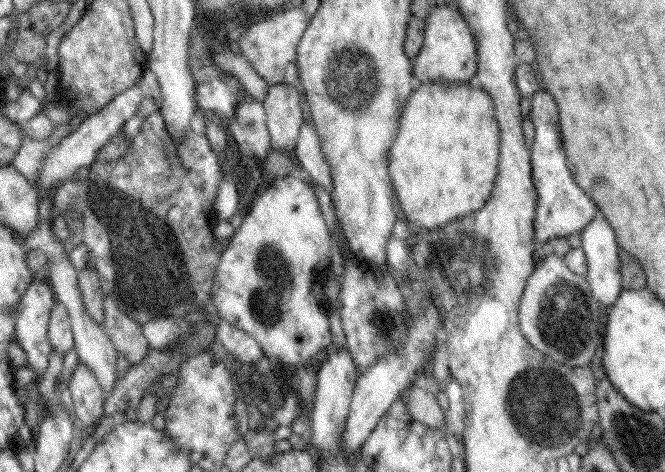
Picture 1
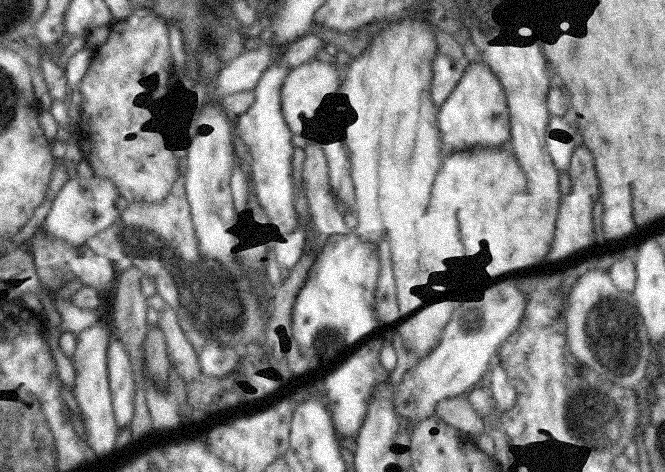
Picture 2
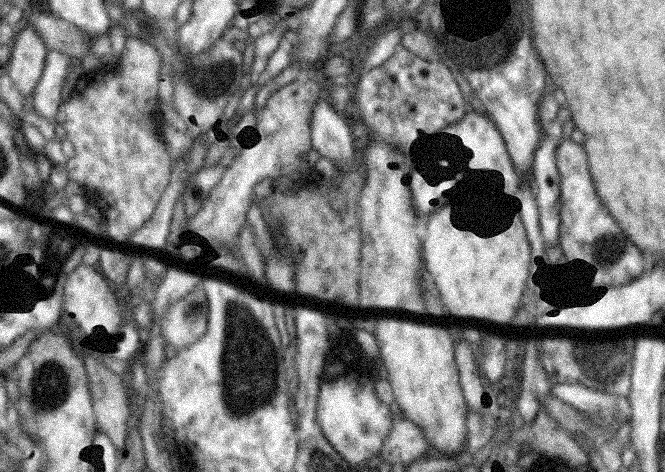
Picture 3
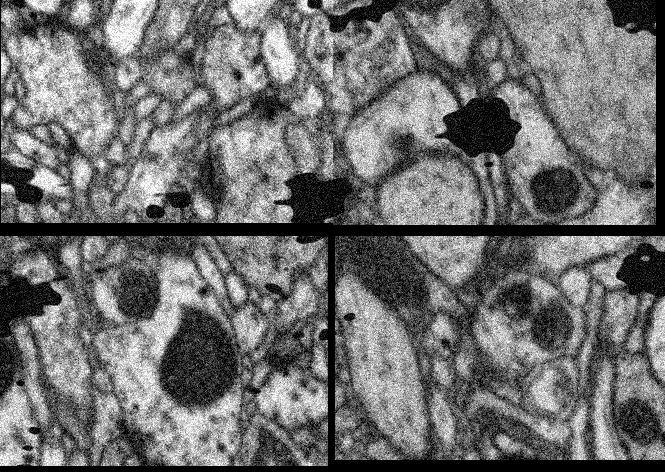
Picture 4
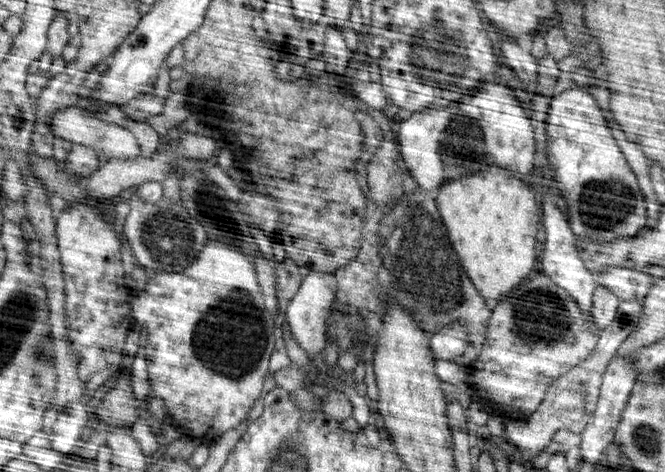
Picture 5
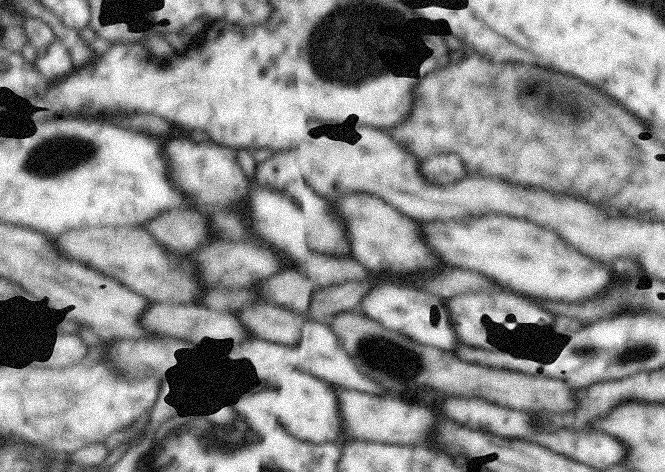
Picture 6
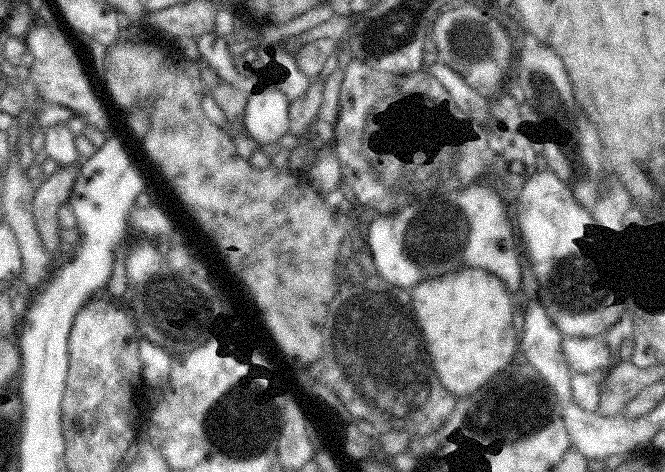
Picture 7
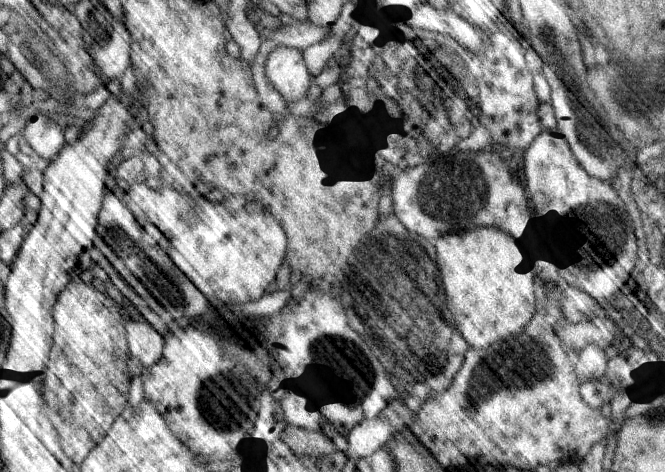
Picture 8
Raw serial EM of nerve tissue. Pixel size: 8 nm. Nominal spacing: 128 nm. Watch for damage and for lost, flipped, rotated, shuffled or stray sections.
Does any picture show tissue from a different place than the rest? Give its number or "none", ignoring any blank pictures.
6

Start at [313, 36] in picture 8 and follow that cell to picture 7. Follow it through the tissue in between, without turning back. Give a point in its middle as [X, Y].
[212, 48]

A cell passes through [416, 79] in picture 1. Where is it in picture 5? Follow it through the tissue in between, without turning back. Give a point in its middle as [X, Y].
[486, 129]

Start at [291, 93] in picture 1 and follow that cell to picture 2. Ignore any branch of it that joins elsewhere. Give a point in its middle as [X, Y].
[324, 218]

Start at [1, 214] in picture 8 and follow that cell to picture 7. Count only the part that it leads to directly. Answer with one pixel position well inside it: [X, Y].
[50, 197]

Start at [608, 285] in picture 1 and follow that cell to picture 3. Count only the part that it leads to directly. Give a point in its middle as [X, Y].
[650, 360]

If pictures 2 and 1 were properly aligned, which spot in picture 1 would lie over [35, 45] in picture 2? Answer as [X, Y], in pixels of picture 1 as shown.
[0, 16]

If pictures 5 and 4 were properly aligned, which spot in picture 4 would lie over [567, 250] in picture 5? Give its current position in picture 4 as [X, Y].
[531, 242]

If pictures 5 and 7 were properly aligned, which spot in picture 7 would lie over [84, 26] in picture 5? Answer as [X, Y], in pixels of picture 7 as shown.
[88, 107]

